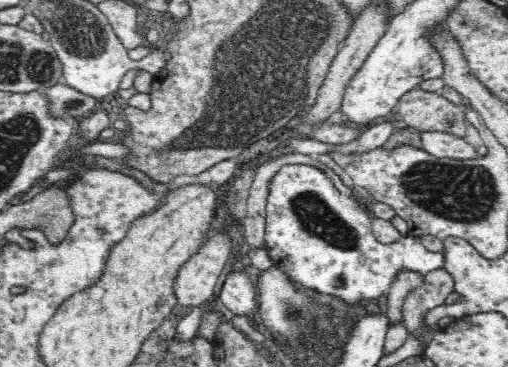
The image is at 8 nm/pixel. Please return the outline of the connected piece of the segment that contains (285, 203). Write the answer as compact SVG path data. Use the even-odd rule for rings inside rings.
M288 164L274 176L265 206L266 228L265 244L269 257L276 267L281 268L294 282L300 282L306 288L330 293L345 308L353 309L360 300L377 298L380 303L387 293L391 280L402 267L429 273L443 268L446 260L444 248L440 252L431 252L424 248L418 237L408 236L392 245L376 241L372 232L371 220L366 207L359 200L343 194L334 186L326 174L310 164Z

